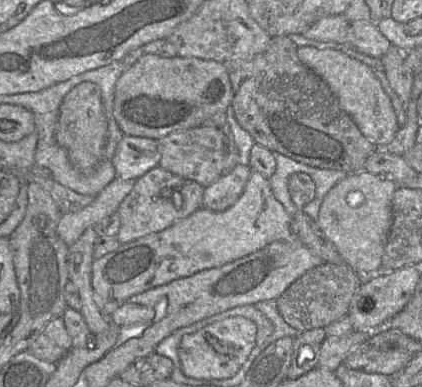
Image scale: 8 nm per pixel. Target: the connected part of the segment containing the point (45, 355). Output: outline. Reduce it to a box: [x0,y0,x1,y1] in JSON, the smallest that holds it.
[28,317,72,364]

